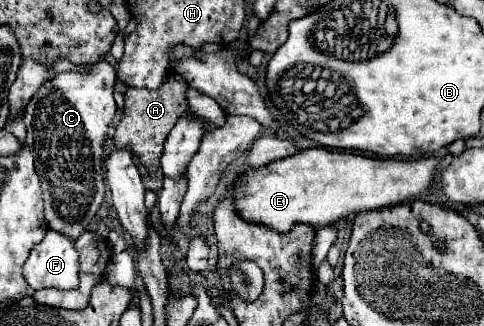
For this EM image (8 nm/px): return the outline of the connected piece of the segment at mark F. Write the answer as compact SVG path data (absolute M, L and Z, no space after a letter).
M49 230L39 242L25 266L23 276L33 290L41 288L59 288L71 290L79 284L79 256L73 246L73 240Z

